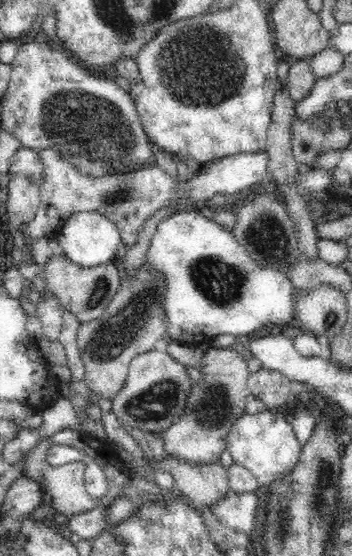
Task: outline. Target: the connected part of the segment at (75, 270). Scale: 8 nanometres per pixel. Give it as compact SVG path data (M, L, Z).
M65 255L64 257L52 257L48 265L44 268L44 278L51 293L57 298L59 303L81 323L86 323L98 319L104 313L110 300L120 289L121 273L119 263L108 261L84 267L72 263Z

